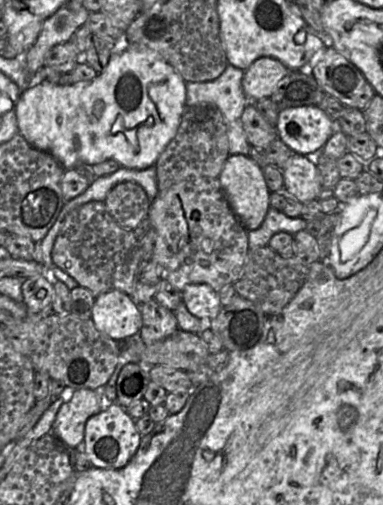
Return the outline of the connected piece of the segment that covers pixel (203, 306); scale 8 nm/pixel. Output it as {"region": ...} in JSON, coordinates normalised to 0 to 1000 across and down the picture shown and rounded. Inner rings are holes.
{"region":[[[491,562],[473,580],[475,598],[520,632],[556,634],[580,610],[572,582],[543,562]]]}

